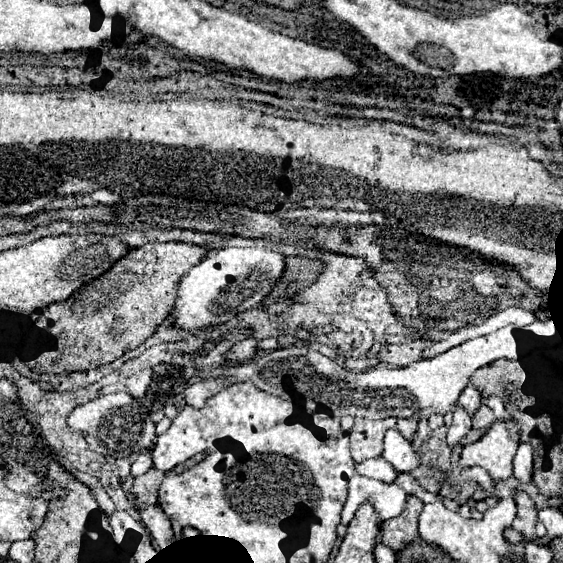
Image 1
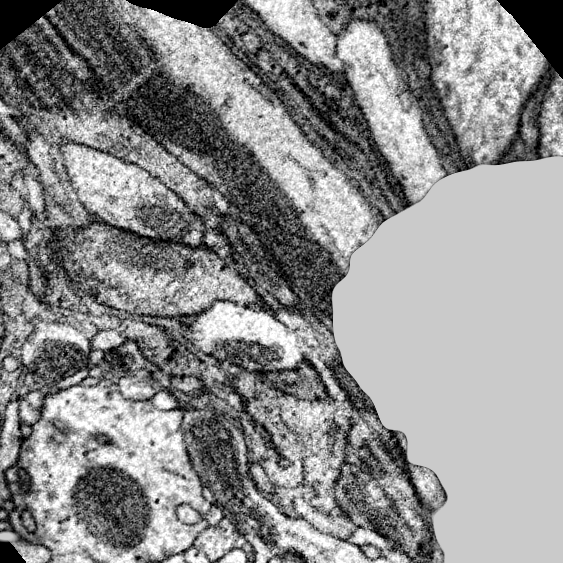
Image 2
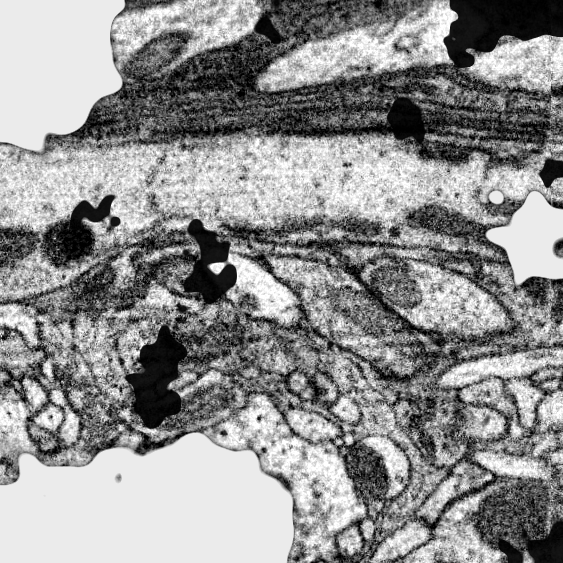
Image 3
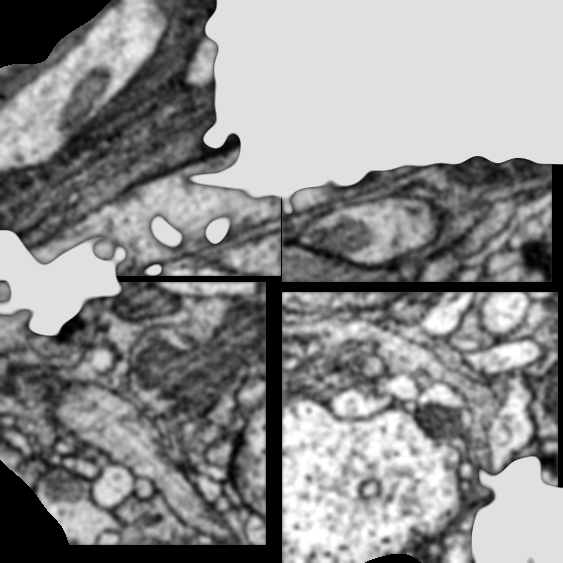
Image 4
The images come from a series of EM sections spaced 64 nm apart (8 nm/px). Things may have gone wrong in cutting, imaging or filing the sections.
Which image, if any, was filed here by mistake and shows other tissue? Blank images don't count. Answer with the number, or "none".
none

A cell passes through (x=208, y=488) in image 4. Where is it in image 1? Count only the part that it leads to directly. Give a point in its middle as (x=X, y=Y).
(x=396, y=450)

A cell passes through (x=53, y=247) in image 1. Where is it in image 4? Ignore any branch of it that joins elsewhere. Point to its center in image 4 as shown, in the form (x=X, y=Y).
(x=375, y=232)

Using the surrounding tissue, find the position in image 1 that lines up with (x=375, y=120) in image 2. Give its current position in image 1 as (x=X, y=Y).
(x=173, y=31)

